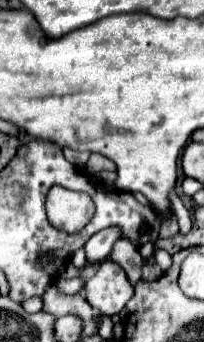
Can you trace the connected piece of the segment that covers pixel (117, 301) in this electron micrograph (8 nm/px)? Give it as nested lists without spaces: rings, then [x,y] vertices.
[[[106,260],[98,266],[96,274],[86,282],[86,300],[88,304],[104,316],[116,316],[124,310],[126,302],[132,298],[134,288],[128,282],[124,270]]]

